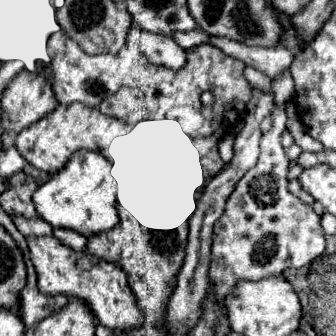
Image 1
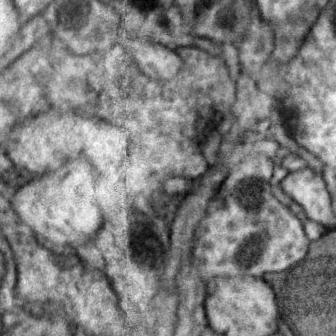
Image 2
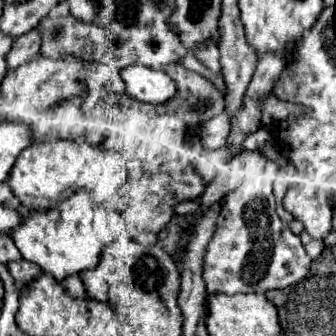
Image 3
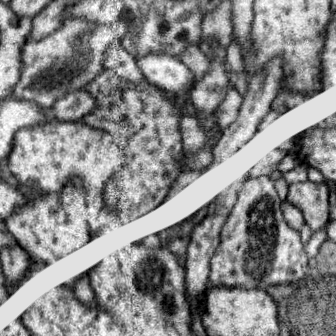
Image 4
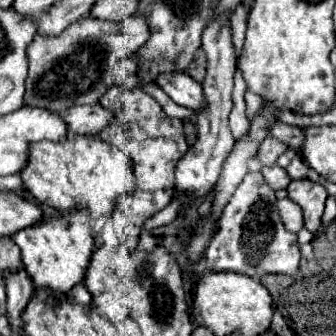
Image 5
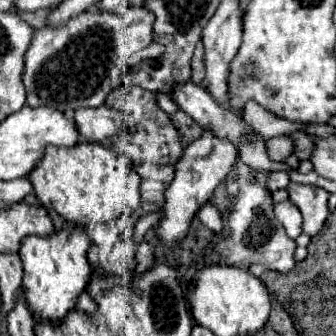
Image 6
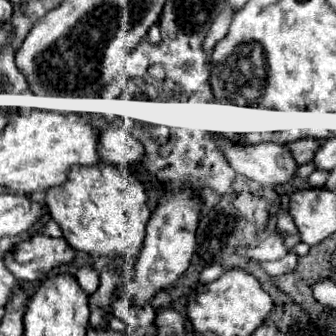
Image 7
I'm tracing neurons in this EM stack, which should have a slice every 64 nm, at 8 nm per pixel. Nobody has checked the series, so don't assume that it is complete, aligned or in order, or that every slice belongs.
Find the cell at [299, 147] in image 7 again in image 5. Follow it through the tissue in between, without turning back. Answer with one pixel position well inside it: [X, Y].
[272, 149]

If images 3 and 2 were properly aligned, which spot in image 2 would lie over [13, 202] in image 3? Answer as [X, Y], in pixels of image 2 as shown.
[13, 177]

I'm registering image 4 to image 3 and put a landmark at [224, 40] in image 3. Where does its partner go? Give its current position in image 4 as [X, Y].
[237, 28]

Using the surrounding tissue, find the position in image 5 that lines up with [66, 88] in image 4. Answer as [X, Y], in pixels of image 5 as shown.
[71, 95]

